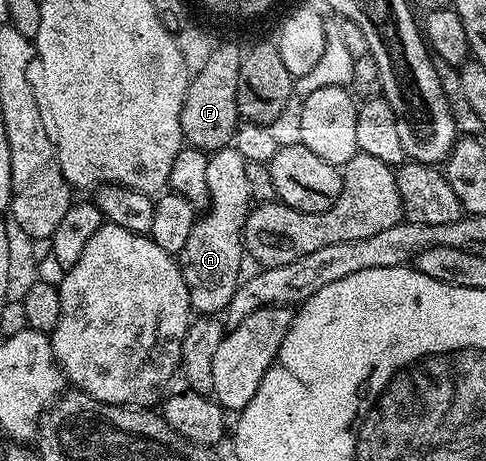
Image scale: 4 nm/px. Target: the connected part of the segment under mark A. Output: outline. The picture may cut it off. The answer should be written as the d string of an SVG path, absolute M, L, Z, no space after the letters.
M227 146L218 152L209 153L209 157L210 209L195 219L192 234L188 234L188 242L184 242L184 250L180 254L180 267L188 286L191 309L198 314L222 314L225 313L228 302L232 302L232 294L238 289L240 277L243 275L242 228L246 225L246 216L250 213L252 201L248 190L248 162L242 157L240 150Z

